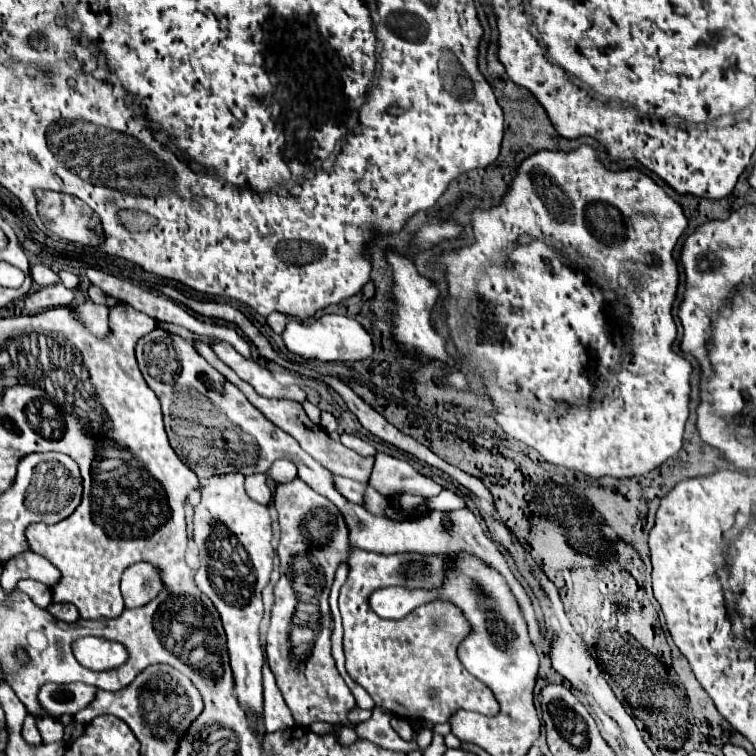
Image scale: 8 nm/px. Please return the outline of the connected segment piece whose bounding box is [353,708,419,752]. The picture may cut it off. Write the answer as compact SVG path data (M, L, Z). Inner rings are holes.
M375 708L373 716L367 722L355 724L353 730L357 732L359 738L367 738L367 740L371 740L371 742L375 742L387 750L399 750L399 752L419 750L419 746L413 740L405 742L397 736L397 732L389 724L389 718L391 718L391 714L387 714L387 710Z

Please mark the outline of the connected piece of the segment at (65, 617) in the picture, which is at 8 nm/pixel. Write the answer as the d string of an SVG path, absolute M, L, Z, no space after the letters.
M51 602L47 606L47 610L57 618L57 620L63 620L63 622L77 622L79 620L79 612L75 606L71 604L59 604L59 602Z

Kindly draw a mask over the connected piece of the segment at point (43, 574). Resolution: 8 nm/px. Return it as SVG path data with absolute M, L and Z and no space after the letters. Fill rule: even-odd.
M27 552L21 556L11 558L7 564L3 564L3 592L11 594L17 588L17 580L21 578L33 578L39 582L53 587L60 579L61 574L55 566L51 566L49 560L35 552Z

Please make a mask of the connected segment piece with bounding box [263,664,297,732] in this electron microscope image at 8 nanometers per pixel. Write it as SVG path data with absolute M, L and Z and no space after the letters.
M263 664L263 696L265 696L265 728L267 732L277 732L277 730L287 730L287 728L293 728L297 726L291 710L287 708L277 684L275 684L275 678L273 678L273 672L269 670L267 664Z

